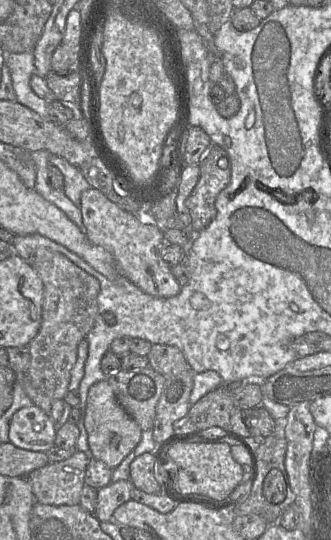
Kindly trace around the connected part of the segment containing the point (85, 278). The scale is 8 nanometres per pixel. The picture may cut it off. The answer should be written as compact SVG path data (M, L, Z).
M39 249L30 263L43 282L44 294L41 326L28 344L31 360L26 374L36 389L63 400L77 360L78 344L86 339L95 323L100 283L58 252Z

